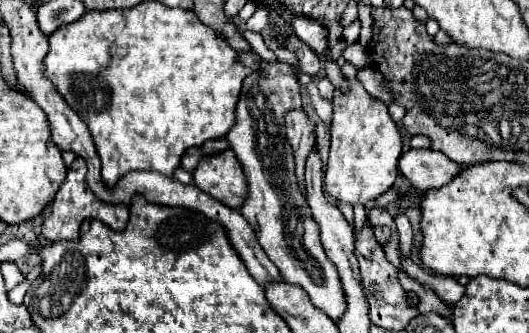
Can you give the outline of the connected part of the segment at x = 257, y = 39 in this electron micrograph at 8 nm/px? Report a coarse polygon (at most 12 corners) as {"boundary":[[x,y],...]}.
{"boundary":[[249,30],[242,35],[252,48],[269,63],[278,61],[262,36]]}

